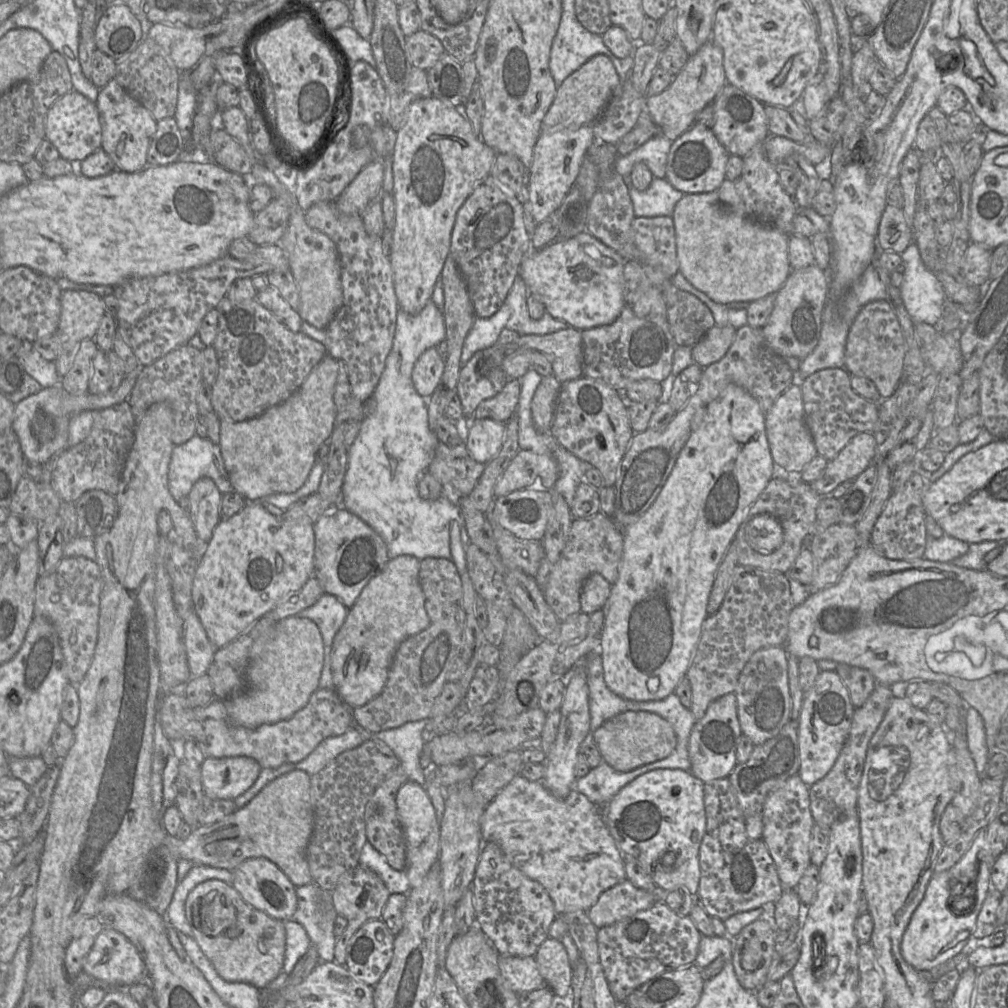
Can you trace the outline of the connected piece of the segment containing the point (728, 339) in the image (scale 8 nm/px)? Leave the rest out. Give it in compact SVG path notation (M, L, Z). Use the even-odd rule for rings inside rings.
M714 325L691 349L692 359L702 368L720 360L731 346L736 328Z

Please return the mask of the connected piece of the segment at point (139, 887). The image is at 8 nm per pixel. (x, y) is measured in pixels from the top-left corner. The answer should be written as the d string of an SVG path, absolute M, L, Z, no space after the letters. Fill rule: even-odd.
M166 846L153 849L126 894L165 916L179 883L177 867L178 859Z

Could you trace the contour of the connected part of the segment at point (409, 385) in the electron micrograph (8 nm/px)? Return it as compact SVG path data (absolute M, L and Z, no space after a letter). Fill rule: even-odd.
M432 300L416 315L398 309L393 345L384 371L373 395L364 402L366 416L360 424L355 441L348 449L348 464L340 492L340 504L359 516L382 537L389 559L399 555L413 555L419 560L427 557L451 561L453 559L450 550L450 527L453 520L459 521L459 517L462 517L459 506L444 495L436 500L425 500L418 494L418 482L434 458L439 439L429 428L429 397L419 395L412 381L412 371L420 355L427 349L436 347L445 338L443 313Z

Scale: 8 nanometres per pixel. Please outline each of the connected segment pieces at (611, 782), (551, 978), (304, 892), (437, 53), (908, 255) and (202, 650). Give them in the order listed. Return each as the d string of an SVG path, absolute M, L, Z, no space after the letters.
M605 761L591 769L587 775L577 778L574 789L584 794L599 807L606 806L624 786L638 776L648 772L651 764L638 767L628 772L619 772Z
M548 937L541 943L534 958L546 986L557 998L572 990L573 967L560 939Z
M310 883L296 887L297 910L293 915L293 920L300 923L313 945L316 946L319 961L334 961L334 950L336 936L334 925L337 917L336 910L332 903L331 892L327 892L315 883Z
M421 29L406 37L406 48L413 67L431 68L445 52L441 41Z
M914 242L901 253L901 258L904 278L899 290L907 313L914 323L938 326L945 300L942 283L925 267Z
M194 607L188 608L183 621L183 642L191 678L206 674L217 648L210 642Z

